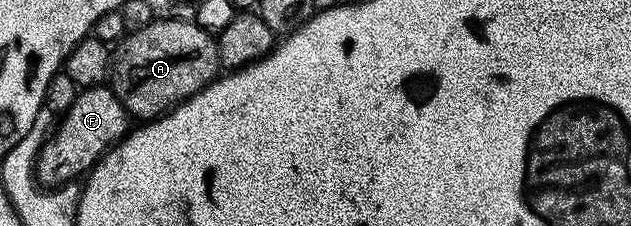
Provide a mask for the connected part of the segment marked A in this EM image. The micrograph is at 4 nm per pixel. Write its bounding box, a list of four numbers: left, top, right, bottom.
[109,17,220,119]

